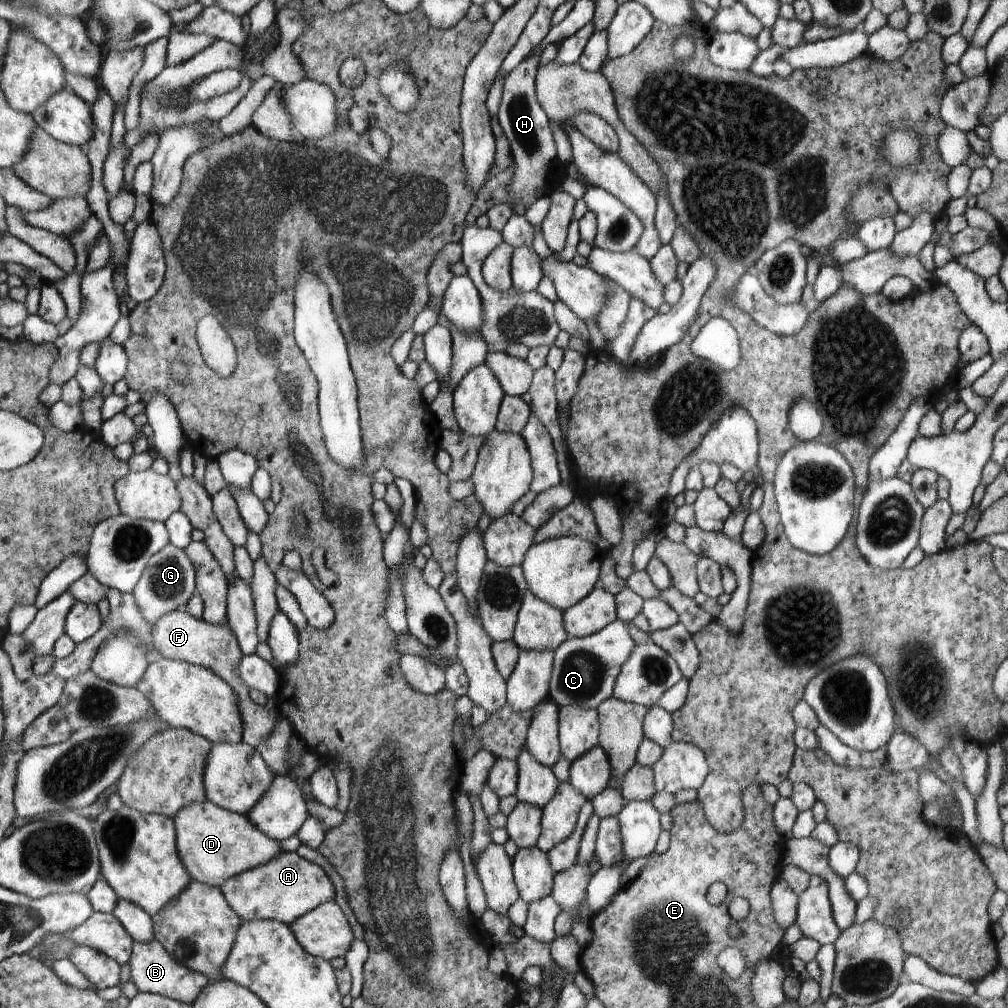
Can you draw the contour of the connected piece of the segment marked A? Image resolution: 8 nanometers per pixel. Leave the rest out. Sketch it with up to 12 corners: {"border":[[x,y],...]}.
{"border":[[297,852],[226,880],[241,921],[292,924],[335,901],[324,870]]}

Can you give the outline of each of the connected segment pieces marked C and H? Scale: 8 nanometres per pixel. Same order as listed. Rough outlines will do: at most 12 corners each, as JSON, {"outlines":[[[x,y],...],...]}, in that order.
{"outlines":[[[621,619],[554,652],[548,698],[596,709],[634,646]],[[543,50],[505,78],[497,113],[528,210],[548,195],[556,144],[534,86]]]}

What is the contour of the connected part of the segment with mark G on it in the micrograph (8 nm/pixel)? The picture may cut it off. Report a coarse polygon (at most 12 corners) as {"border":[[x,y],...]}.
{"border":[[169,543],[148,560],[131,594],[153,624],[185,608],[194,566]]}

